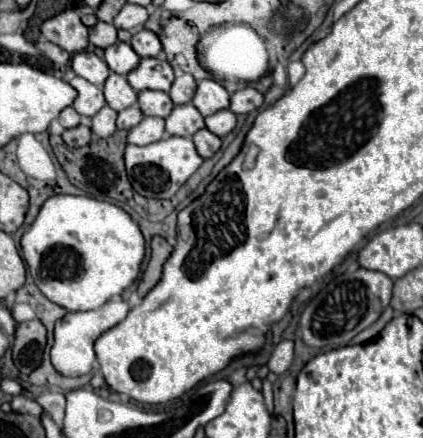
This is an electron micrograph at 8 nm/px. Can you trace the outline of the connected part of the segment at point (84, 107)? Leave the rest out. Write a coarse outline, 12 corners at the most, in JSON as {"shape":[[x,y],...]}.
{"shape":[[81,76],[69,80],[77,90],[73,108],[91,118],[105,106],[99,86]]}

